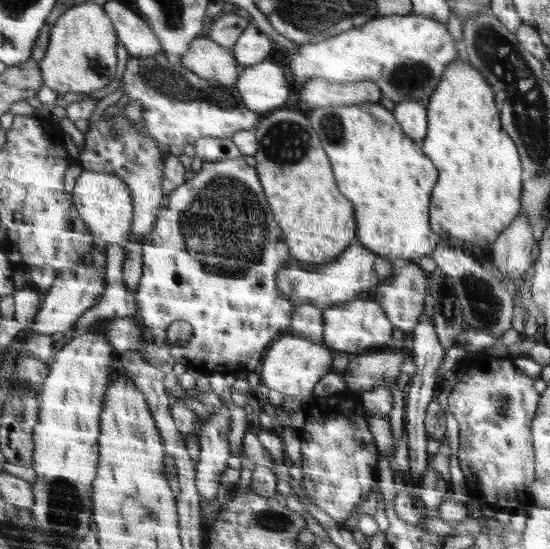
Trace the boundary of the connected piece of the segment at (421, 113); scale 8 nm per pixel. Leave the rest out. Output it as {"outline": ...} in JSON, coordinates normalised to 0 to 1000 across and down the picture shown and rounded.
{"outline":[[[745,182],[718,188],[715,208],[740,246],[755,253],[758,260],[765,260],[769,251],[776,248],[780,226],[776,222],[776,197],[769,188]]]}

